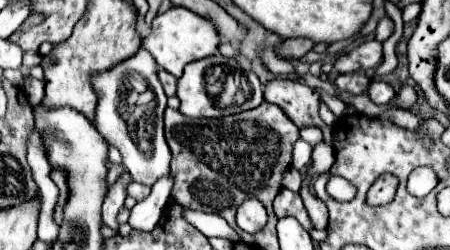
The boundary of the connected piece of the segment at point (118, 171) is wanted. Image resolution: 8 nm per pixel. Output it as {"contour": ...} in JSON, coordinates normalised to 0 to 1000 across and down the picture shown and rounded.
{"contour":[[[240,644],[240,692],[236,692],[236,732],[240,732],[240,748],[249,748],[249,740],[276,700],[276,684],[280,684],[280,676],[276,676],[271,660]]]}

